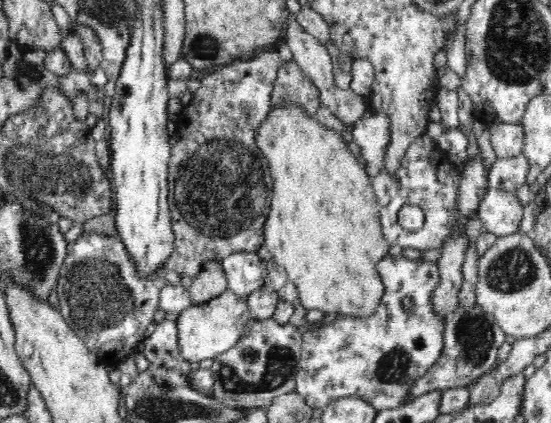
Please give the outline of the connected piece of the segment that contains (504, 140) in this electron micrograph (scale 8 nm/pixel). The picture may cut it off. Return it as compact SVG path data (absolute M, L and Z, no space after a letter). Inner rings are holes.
M499 124L489 126L490 144L497 157L521 155L524 148L524 129L521 124Z

